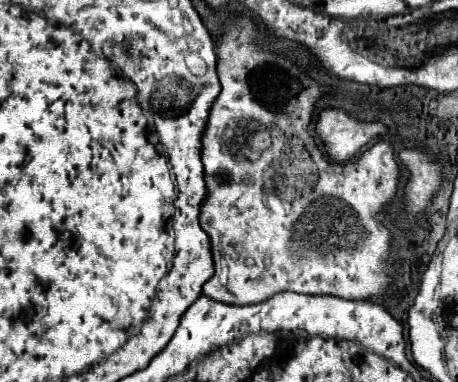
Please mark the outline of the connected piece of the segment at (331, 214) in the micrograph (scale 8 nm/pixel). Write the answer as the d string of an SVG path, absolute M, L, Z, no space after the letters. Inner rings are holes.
M238 16L238 18L230 18L228 24L224 24L224 36L220 42L220 52L218 52L218 76L220 76L220 84L222 84L222 92L218 96L218 100L214 102L212 110L210 110L210 120L208 120L208 128L206 134L202 138L204 148L202 148L202 162L204 162L204 170L206 170L206 182L208 182L208 198L202 204L202 214L200 214L200 224L202 228L208 232L210 240L212 240L212 252L214 252L214 266L216 266L216 274L204 284L204 294L210 296L212 300L218 302L226 302L226 304L254 304L254 302L264 302L266 298L290 290L290 292L298 292L298 294L330 294L330 296L340 296L346 300L366 300L372 296L380 296L388 290L392 278L390 274L394 272L394 266L400 264L400 260L388 260L390 256L394 256L394 250L390 246L390 232L388 228L376 220L378 212L384 208L386 202L390 202L396 194L396 186L398 186L398 164L394 158L394 150L392 144L388 142L378 142L372 148L368 148L362 158L358 160L350 160L350 162L329 161L322 152L318 150L314 136L312 136L312 128L310 128L310 116L314 110L314 102L324 94L324 88L318 86L314 80L310 80L300 68L296 68L294 62L290 62L288 58L276 56L262 50L260 46L254 44L256 38L256 26L248 16ZM258 124L260 128L268 134L268 146L258 154Z

